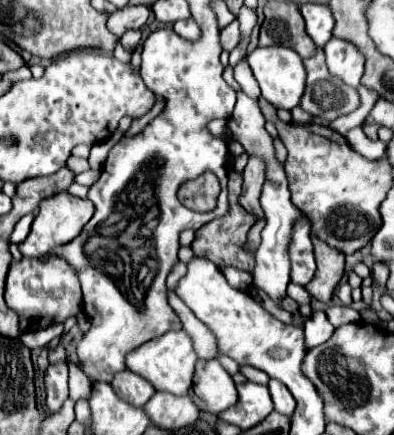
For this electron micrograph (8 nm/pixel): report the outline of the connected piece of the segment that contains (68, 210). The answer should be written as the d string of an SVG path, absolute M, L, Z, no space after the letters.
M59 192L53 198L45 198L39 204L39 214L35 216L33 224L31 224L31 232L25 238L25 242L19 244L21 254L27 258L41 258L45 256L51 248L61 246L65 242L69 242L73 236L77 236L83 226L89 222L89 218L93 216L93 202L87 198L77 198L71 196L69 192Z

